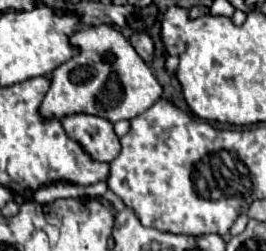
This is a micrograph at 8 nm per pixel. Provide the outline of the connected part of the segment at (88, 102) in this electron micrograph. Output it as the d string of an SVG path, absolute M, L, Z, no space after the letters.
M111 25L83 27L69 37L69 43L81 53L79 57L71 57L69 61L61 63L51 73L51 87L45 93L43 103L39 105L39 113L43 115L43 119L51 121L63 119L65 115L87 113L105 117L115 123L121 119L135 119L135 115L147 111L161 97L161 85L157 83L147 63Z

